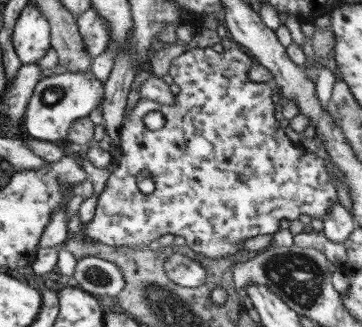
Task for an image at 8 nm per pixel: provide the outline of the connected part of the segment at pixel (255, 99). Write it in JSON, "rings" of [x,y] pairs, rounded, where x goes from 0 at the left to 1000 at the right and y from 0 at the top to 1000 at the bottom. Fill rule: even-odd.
{"rings":[[[641,141],[635,150],[619,150],[613,162],[569,147],[528,147],[508,156],[494,171],[478,177],[467,193],[464,226],[475,239],[478,257],[494,269],[494,281],[483,291],[483,312],[472,318],[442,318],[423,306],[381,303],[359,346],[340,346],[340,379],[329,398],[334,480],[326,489],[318,520],[304,526],[298,547],[287,563],[282,587],[268,599],[260,661],[229,697],[229,722],[235,734],[257,734],[265,743],[296,746],[301,755],[343,752],[387,752],[417,734],[431,734],[450,716],[472,716],[475,722],[503,722],[514,752],[547,777],[558,777],[569,789],[608,789],[646,777],[663,765],[655,752],[666,734],[713,722],[757,716],[773,697],[773,676],[820,673],[829,657],[848,657],[856,667],[890,673],[890,661],[901,654],[903,636],[925,621],[928,581],[923,578],[923,554],[906,541],[898,492],[876,480],[867,468],[851,468],[820,434],[812,419],[793,404],[793,394],[773,388],[768,367],[757,361],[757,312],[762,306],[762,281],[749,257],[707,254],[685,242],[685,205],[702,193],[702,180],[688,171],[677,153],[660,141]],[[409,343],[442,343],[453,361],[450,385],[436,398],[409,398],[390,373]],[[414,544],[425,563],[425,581],[414,593],[395,593],[376,572],[384,547]]]}

